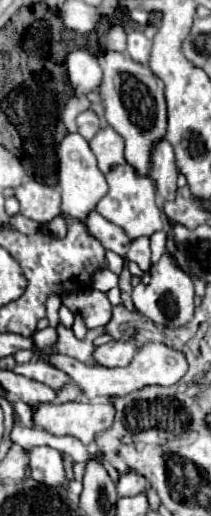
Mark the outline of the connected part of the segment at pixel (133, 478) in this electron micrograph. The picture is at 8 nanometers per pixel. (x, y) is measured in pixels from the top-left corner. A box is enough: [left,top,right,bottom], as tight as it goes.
[117,472,147,496]

